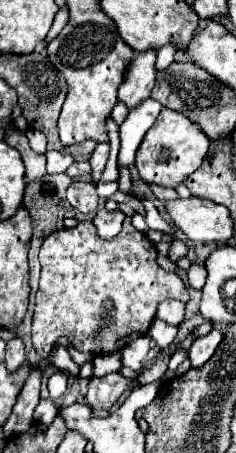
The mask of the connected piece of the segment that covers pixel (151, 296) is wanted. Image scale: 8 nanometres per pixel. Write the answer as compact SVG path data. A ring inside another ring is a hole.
M127 217L123 229L117 237L103 241L97 237L91 221L79 221L73 229L57 229L45 237L41 251L41 279L33 315L33 347L41 357L47 357L53 349L53 343L59 337L65 337L77 351L101 355L111 351L121 351L127 343L143 337L149 331L151 321L155 319L157 305L163 299L175 297L183 303L189 301L189 291L177 273L167 273L157 263L157 249L147 239L145 233L137 231Z

